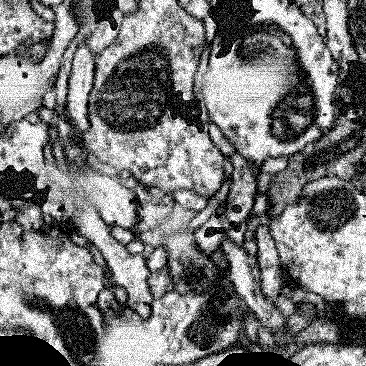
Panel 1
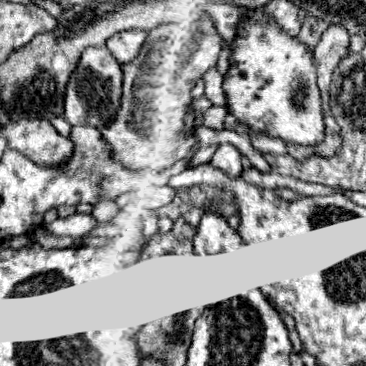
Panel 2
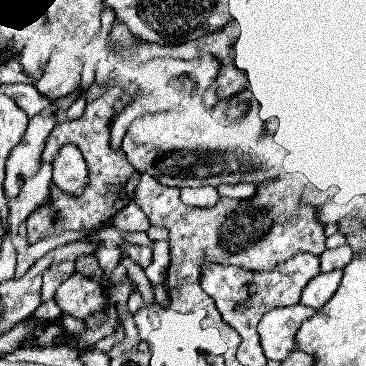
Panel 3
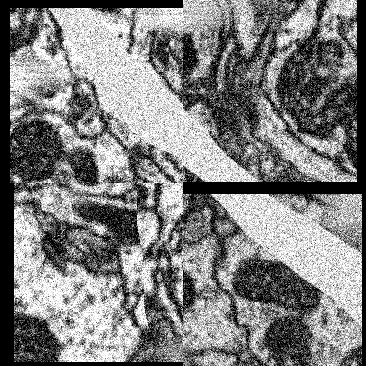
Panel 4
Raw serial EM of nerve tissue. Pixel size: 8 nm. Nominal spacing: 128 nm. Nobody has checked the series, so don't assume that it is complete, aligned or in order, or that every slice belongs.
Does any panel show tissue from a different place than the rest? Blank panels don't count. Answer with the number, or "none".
3

